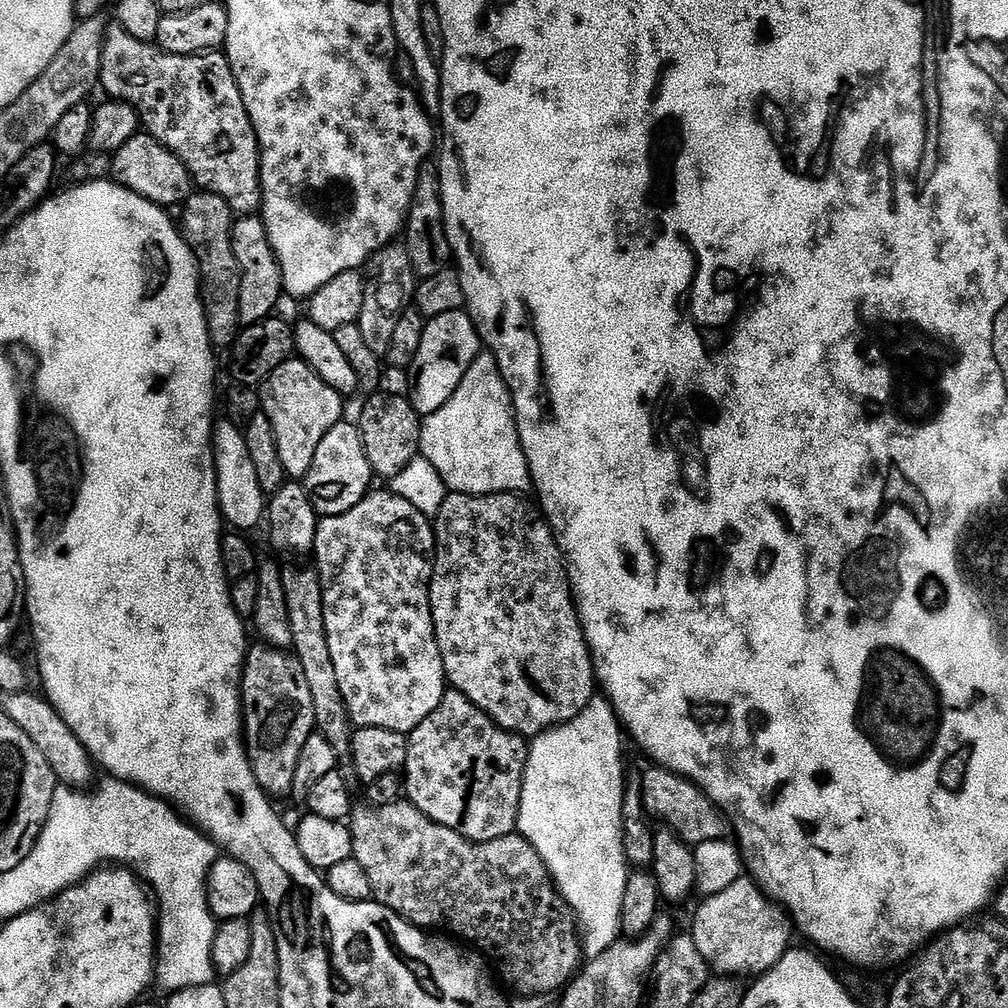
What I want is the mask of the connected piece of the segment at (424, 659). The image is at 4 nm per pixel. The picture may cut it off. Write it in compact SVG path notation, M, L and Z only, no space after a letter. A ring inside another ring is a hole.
M385 490L381 496L369 494L362 502L358 502L358 506L346 510L346 514L326 516L317 523L311 555L316 556L314 575L320 582L326 642L330 646L330 662L334 666L334 678L338 678L338 690L342 694L342 702L348 711L349 721L356 728L381 728L382 730L394 730L407 734L413 732L422 722L426 722L426 718L430 718L430 714L434 714L434 710L438 710L438 706L442 702L446 691L446 681L432 625L432 607L428 601L428 586L432 578L430 553L433 548L433 525L416 509L412 508L410 502L406 502L401 496L388 490Z

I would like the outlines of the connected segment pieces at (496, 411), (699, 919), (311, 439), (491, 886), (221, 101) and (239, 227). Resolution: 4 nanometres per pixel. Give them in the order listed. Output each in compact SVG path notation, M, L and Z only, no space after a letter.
M487 350L481 351L474 358L470 370L462 374L462 382L458 382L458 390L450 394L450 402L442 406L434 414L423 417L420 424L420 442L418 452L423 459L438 470L445 489L462 496L493 496L499 492L524 494L529 491L530 477L526 454L520 445L516 417L510 407L508 387L500 377L496 359Z
M741 878L721 893L703 897L699 902L690 933L713 973L733 978L755 977L773 968L789 951L789 925L776 920L773 905L755 880Z
M290 358L274 374L266 377L259 385L260 408L268 421L272 437L276 443L278 462L282 466L285 477L292 482L303 481L310 470L310 462L314 462L314 450L318 450L318 442L326 438L326 434L334 425L341 423L344 404L341 393L336 392L306 362L299 358Z
M407 802L363 807L353 807L350 817L352 859L362 866L362 870L366 870L375 903L386 906L415 928L440 930L444 927L443 931L449 937L477 944L472 946L489 961L496 960L505 982L517 988L520 994L544 994L540 992L552 992L555 988L560 990L572 980L582 960L581 941L544 869L542 858L523 836L513 834L475 844L454 830L428 820L426 814Z
M113 26L108 32L108 40L103 41L102 51L100 54L100 66L98 69L98 84L99 87L104 87L105 97L111 98L113 101L129 104L131 108L136 110L137 116L140 118L143 131L160 147L165 148L172 155L178 157L181 164L190 173L194 184L197 184L197 189L203 190L205 193L211 194L218 200L224 201L233 213L236 214L252 214L260 207L260 150L256 147L256 135L252 129L250 118L244 109L242 102L242 94L236 85L234 74L228 68L228 58L223 51L217 50L199 56L169 56L167 52L161 52L159 47L152 44L143 44L134 38L130 38L130 34L126 34L124 29L119 26Z
M240 218L232 225L232 260L236 263L236 272L240 277L236 280L236 313L240 316L240 324L247 326L257 324L259 320L269 319L282 297L280 268L276 265L276 255L268 245L268 236L264 225L256 218Z

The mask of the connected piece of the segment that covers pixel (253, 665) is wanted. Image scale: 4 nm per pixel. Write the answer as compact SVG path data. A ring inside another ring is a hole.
M271 646L249 647L242 669L240 681L240 702L242 705L242 735L248 749L248 761L254 770L254 778L258 786L269 797L287 797L292 790L294 774L298 767L298 758L307 739L314 733L314 702L310 698L310 690L304 687L303 675L298 671L293 657L281 654Z

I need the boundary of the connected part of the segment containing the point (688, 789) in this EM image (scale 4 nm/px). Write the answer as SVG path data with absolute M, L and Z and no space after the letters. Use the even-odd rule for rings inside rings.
M653 767L653 772L644 776L645 792L642 792L642 803L645 813L650 817L657 816L665 820L667 827L676 833L683 844L697 846L704 842L721 839L725 835L726 817L707 796L701 792L698 785L683 776L665 772L663 768Z

